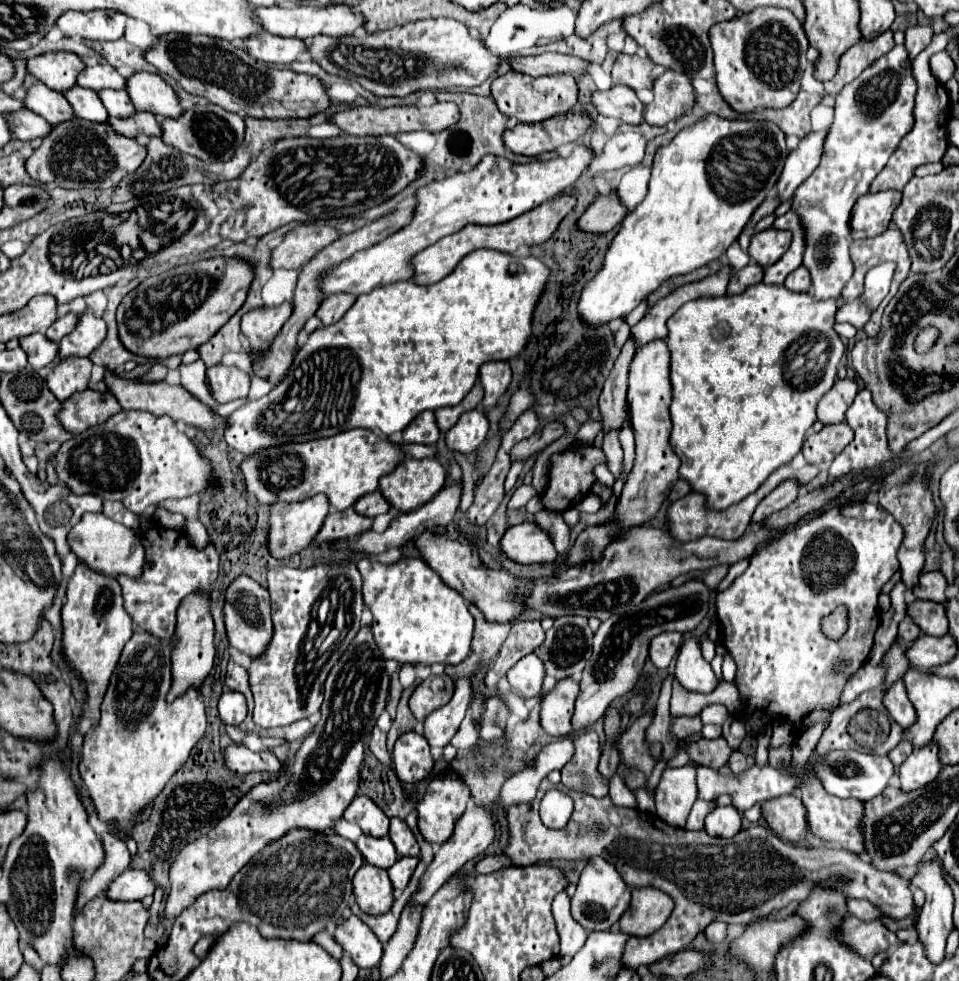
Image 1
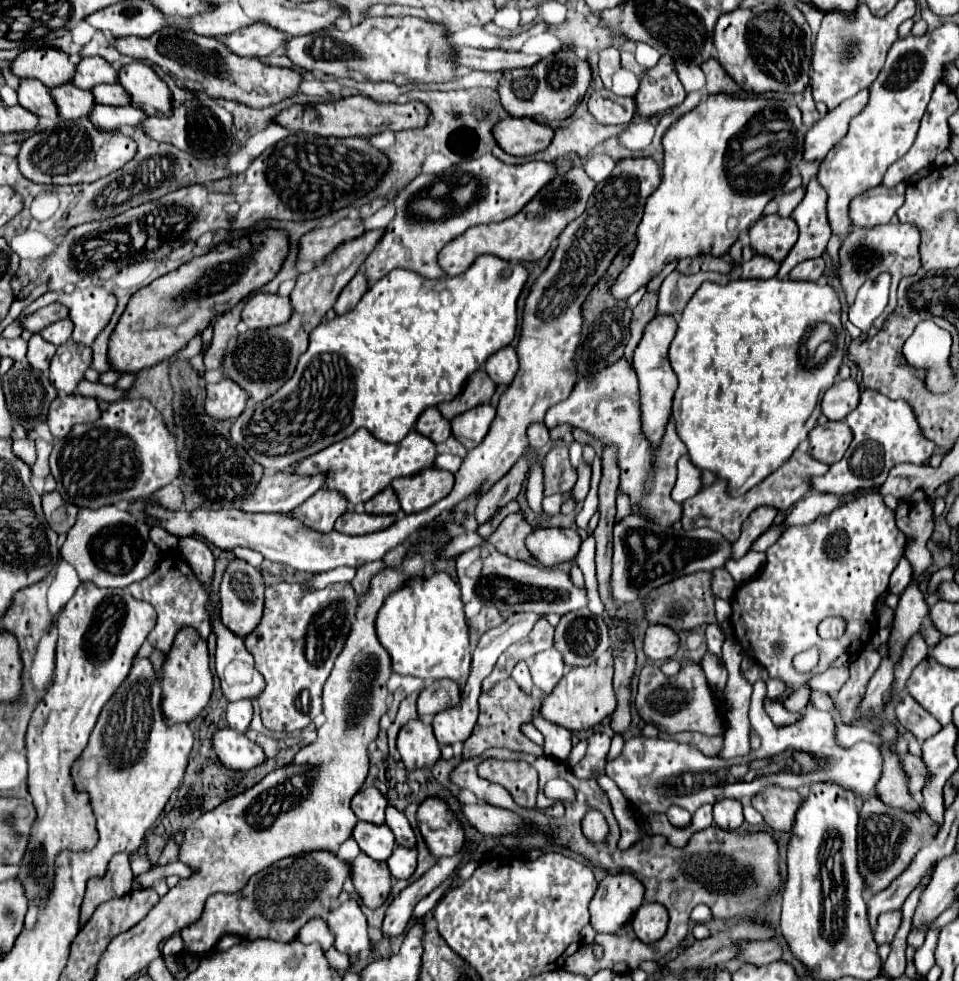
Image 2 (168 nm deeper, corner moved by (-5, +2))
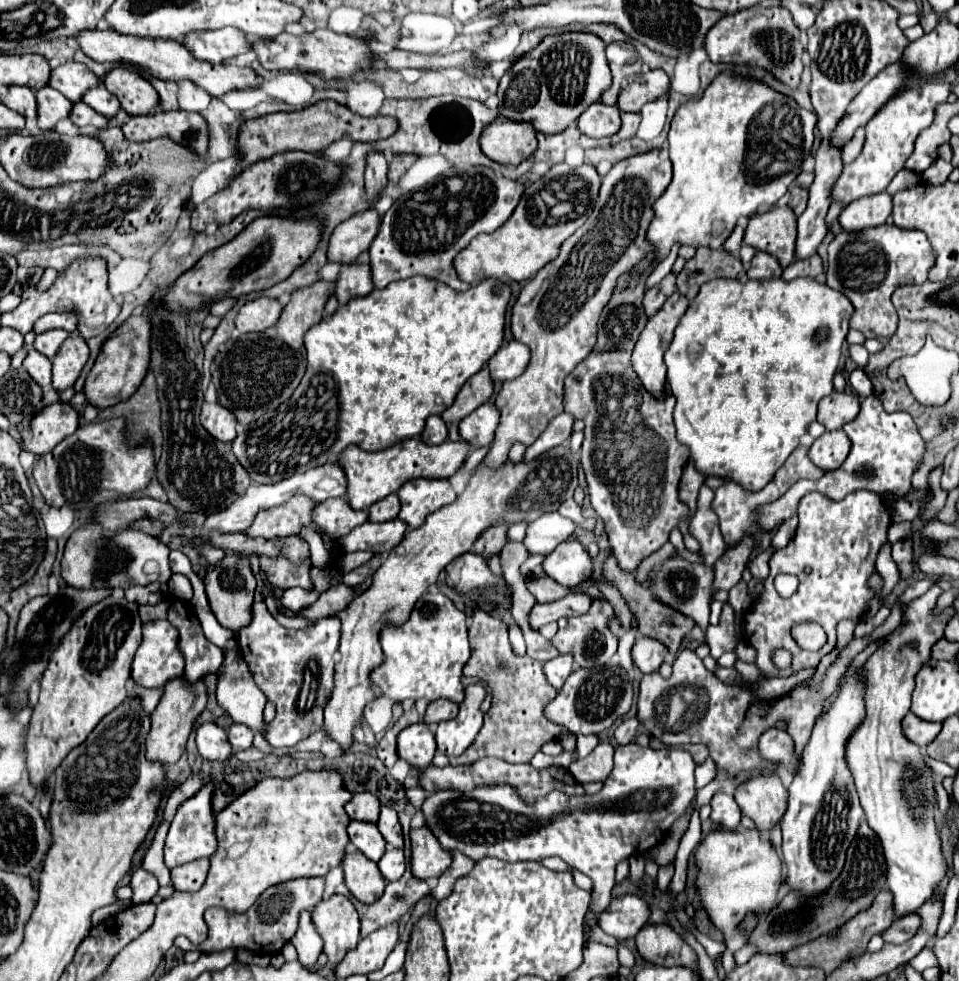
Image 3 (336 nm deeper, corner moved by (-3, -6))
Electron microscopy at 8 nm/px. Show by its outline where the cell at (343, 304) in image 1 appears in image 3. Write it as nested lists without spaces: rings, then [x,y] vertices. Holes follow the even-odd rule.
[[[344,264],[338,280],[336,280],[336,298],[340,306],[350,302],[354,296],[368,296],[374,290],[372,278],[370,278],[370,266],[362,264]]]

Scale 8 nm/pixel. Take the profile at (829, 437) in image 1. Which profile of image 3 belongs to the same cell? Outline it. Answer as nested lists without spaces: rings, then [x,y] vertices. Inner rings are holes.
[[[842,430],[838,432],[824,432],[808,450],[810,460],[822,470],[836,470],[842,466],[850,452],[850,440]]]

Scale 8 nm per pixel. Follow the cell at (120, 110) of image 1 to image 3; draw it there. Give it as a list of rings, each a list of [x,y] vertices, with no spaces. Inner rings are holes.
[[[96,86],[96,88],[88,90],[88,92],[82,96],[82,100],[84,100],[90,108],[94,108],[96,112],[100,112],[100,114],[106,116],[106,118],[116,116],[118,110],[120,110],[118,98],[114,98],[114,94],[110,94],[104,86]]]

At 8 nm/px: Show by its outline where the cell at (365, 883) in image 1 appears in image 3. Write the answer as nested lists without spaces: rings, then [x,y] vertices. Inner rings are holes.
[[[362,852],[346,854],[342,860],[346,886],[358,902],[376,902],[382,896],[386,880],[378,874],[376,862],[368,860]]]

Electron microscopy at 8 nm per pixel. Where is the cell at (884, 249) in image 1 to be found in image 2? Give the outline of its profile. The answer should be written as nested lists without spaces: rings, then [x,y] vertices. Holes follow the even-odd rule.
[[[888,222],[888,224],[880,224],[874,228],[852,228],[850,234],[844,238],[842,246],[840,246],[840,270],[838,270],[838,278],[840,284],[844,288],[846,294],[846,302],[848,306],[854,304],[856,292],[858,288],[868,280],[868,278],[876,278],[880,272],[888,272],[892,276],[892,286],[890,286],[890,302],[884,310],[884,314],[874,322],[874,328],[880,330],[886,316],[894,312],[896,308],[896,286],[900,282],[900,278],[904,276],[914,276],[920,268],[920,232],[914,224],[902,224],[902,222]]]

